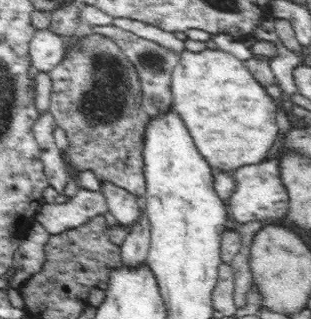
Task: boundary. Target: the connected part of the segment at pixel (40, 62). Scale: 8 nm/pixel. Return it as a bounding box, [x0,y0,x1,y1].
[29,29,85,73]

